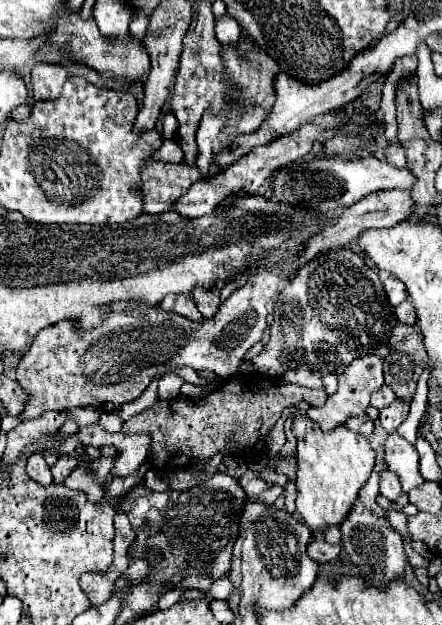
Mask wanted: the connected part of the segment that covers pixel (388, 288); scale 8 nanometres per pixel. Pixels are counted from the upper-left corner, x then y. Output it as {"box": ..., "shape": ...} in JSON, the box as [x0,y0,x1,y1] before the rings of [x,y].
{"box":[385,277,407,307],"shape":[[[385,277],[385,293],[387,293],[387,297],[389,297],[389,303],[393,305],[393,307],[397,307],[399,303],[403,303],[405,299],[407,299],[407,293],[405,293],[405,287],[403,287],[403,283],[399,283],[399,279],[395,279],[395,277]]]}

